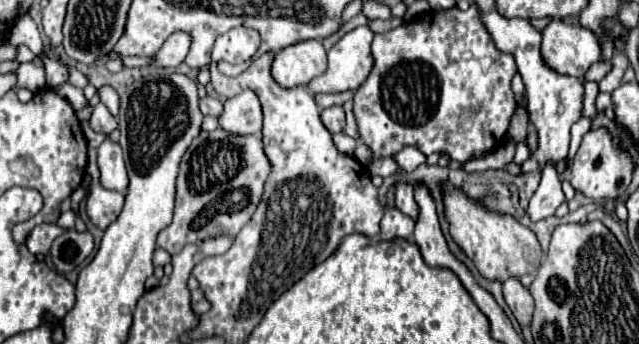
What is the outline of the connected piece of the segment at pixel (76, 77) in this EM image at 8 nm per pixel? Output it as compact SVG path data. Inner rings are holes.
M58 58L58 62L62 64L62 66L66 66L68 68L68 74L70 74L70 78L68 78L68 82L70 84L74 84L74 86L78 86L78 88L84 88L86 84L88 84L88 78L82 74L82 72L78 72L76 68L72 68L72 66L68 66L66 62L62 62L60 58Z

